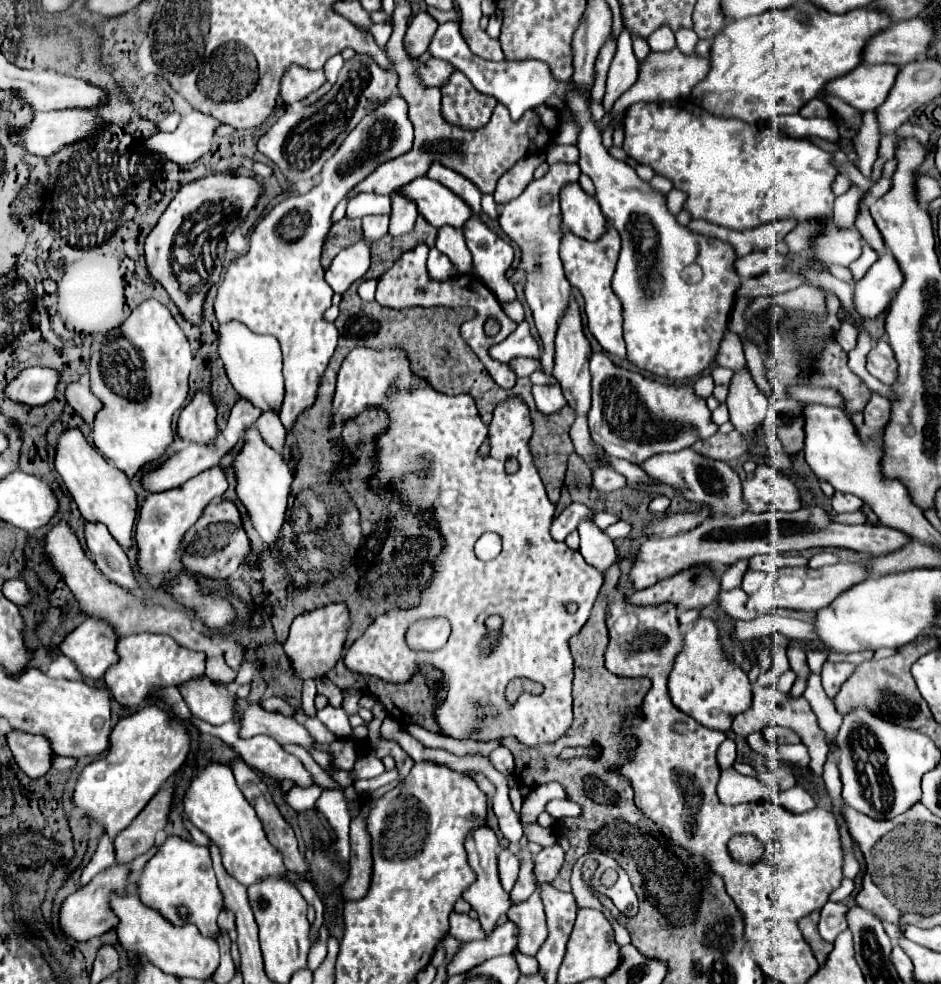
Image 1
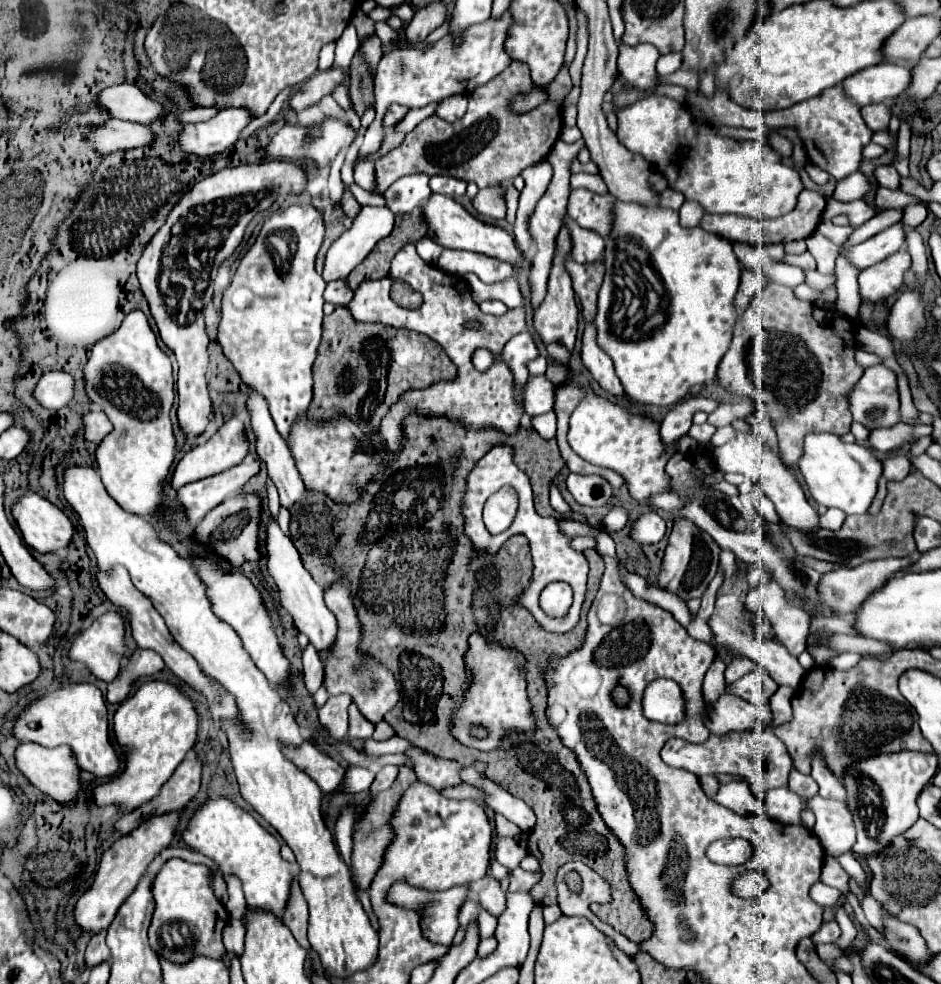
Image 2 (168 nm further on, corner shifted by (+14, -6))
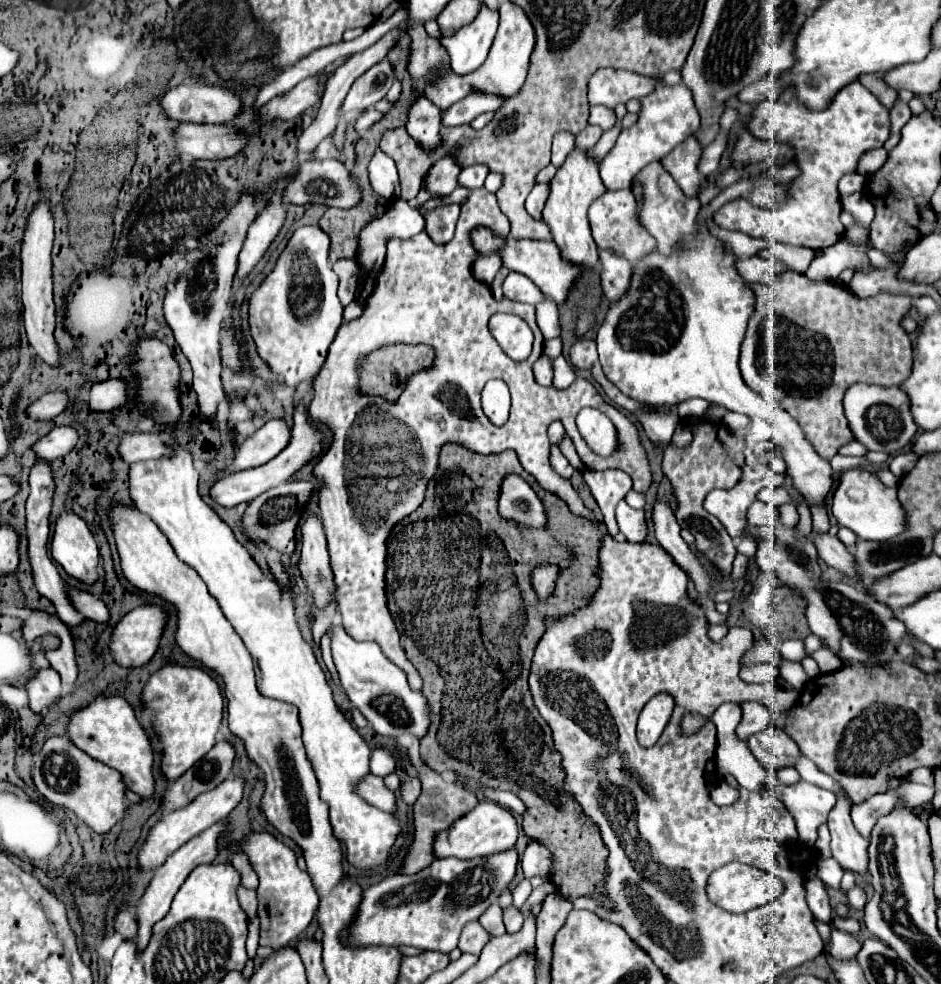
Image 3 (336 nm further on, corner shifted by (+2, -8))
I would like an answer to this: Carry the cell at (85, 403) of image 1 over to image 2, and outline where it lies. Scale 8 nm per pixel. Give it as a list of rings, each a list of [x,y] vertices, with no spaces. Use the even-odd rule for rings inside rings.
[[[95,410],[91,414],[87,414],[83,418],[85,422],[85,438],[91,442],[91,444],[101,444],[101,440],[113,432],[113,424],[109,422],[109,418],[101,412],[101,410]]]

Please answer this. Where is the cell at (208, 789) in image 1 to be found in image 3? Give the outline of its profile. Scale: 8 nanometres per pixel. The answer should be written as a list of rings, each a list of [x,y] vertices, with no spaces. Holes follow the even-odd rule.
[[[265,830],[249,832],[241,838],[241,842],[225,844],[225,850],[249,856],[251,866],[259,876],[259,890],[257,890],[257,900],[259,900],[257,916],[261,920],[259,946],[281,948],[291,940],[299,938],[299,934],[303,934],[311,924],[311,920],[315,918],[319,896],[309,874],[297,866],[295,852]]]

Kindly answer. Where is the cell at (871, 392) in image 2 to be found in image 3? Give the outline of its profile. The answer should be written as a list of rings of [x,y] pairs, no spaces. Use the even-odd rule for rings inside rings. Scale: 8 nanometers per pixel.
[[[853,384],[845,392],[843,406],[849,426],[855,434],[855,440],[865,444],[869,450],[887,450],[893,454],[903,446],[907,446],[917,432],[917,424],[913,422],[911,414],[909,396],[899,386],[885,388],[879,384]]]

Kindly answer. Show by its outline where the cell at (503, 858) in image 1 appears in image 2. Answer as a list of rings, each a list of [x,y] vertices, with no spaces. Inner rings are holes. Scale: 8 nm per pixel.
[[[487,876],[487,886],[479,892],[479,902],[495,918],[499,918],[505,912],[505,892],[501,890],[499,882],[491,876]]]

